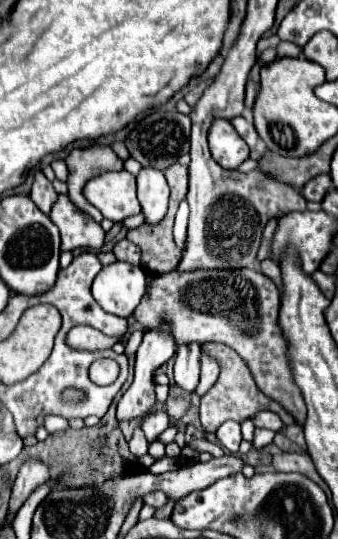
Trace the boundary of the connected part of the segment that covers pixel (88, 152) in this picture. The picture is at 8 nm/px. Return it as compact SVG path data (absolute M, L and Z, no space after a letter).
M91 146L91 148L75 148L69 152L65 158L67 168L69 168L69 198L75 202L75 206L89 214L95 222L101 222L103 216L101 212L87 202L83 196L83 186L87 180L107 172L107 170L121 170L123 160L113 152L111 146Z

